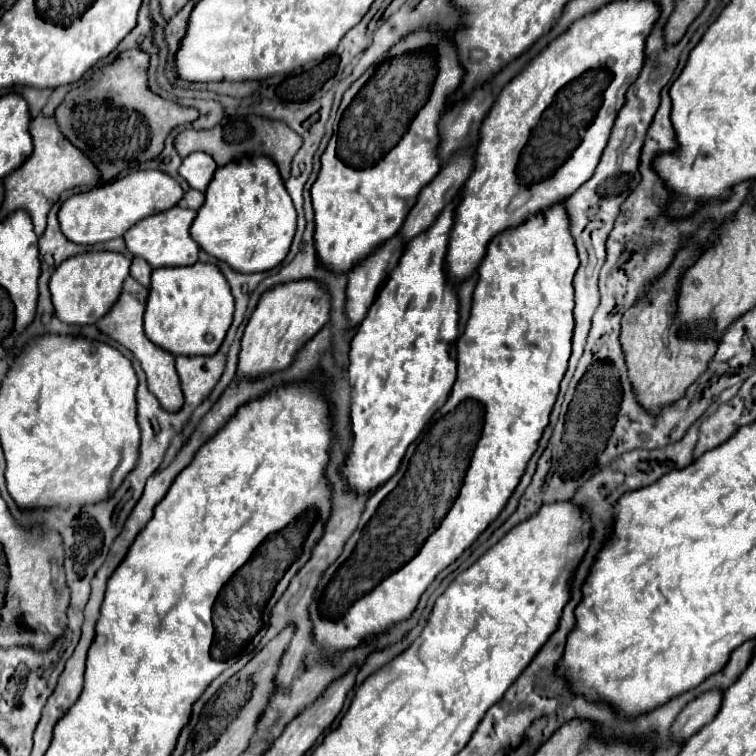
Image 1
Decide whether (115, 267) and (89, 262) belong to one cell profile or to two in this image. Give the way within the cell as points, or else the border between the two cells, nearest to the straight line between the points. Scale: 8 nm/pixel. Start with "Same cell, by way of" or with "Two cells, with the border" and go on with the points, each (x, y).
Same cell, by way of (113, 257)

